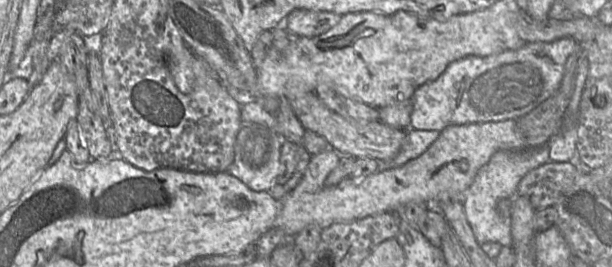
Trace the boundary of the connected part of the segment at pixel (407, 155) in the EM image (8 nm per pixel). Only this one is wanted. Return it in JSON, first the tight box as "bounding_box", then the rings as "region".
{"bounding_box":[377,128,440,170],"region":[[[410,128],[399,153],[390,160],[377,160],[379,170],[396,168],[419,157],[438,138],[440,132],[434,130],[417,130]]]}

